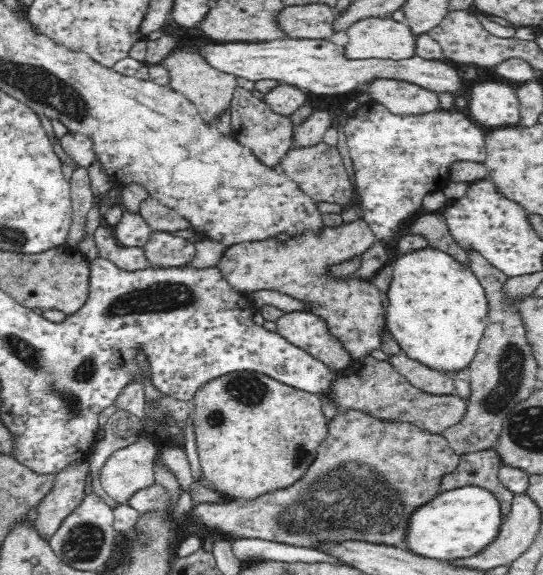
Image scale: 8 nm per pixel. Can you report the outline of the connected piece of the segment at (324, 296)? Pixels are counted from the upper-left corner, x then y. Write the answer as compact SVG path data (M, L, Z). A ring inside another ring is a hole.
M355 219L334 228L324 226L321 231L287 236L287 240L285 236L271 236L239 243L227 247L217 265L235 290L247 294L255 290L275 290L304 302L306 310L325 321L329 333L343 345L353 364L381 349L385 332L385 294L367 280L357 280L352 275L333 276L330 268L362 254L376 240L370 226L363 219Z

